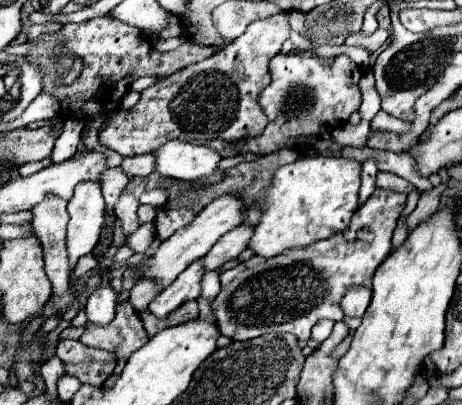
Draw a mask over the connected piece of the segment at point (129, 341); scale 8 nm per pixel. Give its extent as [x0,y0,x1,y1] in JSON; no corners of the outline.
[80,300,148,388]

